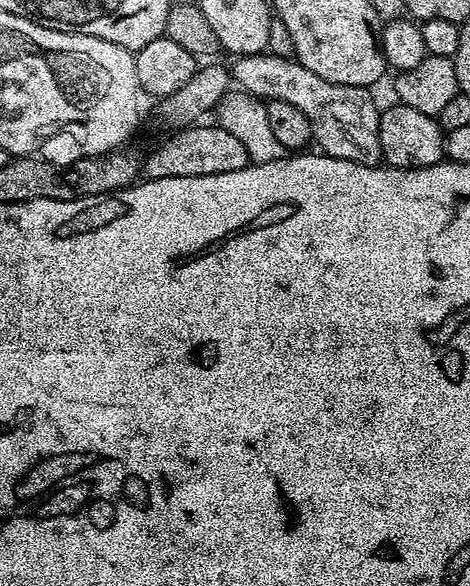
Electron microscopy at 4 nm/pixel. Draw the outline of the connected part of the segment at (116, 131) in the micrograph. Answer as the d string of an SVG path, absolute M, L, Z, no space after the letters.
M72 33L72 49L90 53L90 67L84 67L84 73L88 69L94 79L90 79L86 91L80 93L80 105L74 105L92 107L92 135L88 137L90 151L103 155L127 146L124 144L135 135L140 125L140 104L146 100L144 85L140 82L141 70L136 65L133 50L81 33Z

